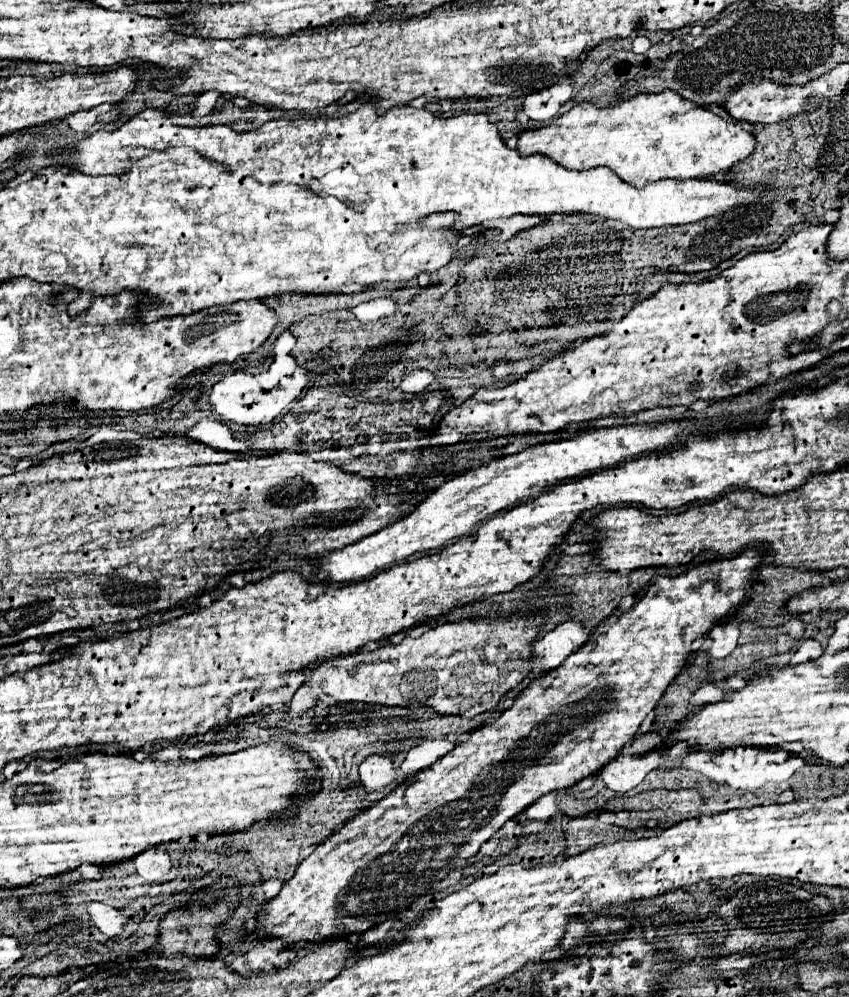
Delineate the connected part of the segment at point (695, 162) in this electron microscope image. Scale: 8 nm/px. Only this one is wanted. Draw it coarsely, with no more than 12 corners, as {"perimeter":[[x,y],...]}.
{"perimeter":[[672,90],[580,102],[516,150],[634,188],[728,172],[756,136]]}

